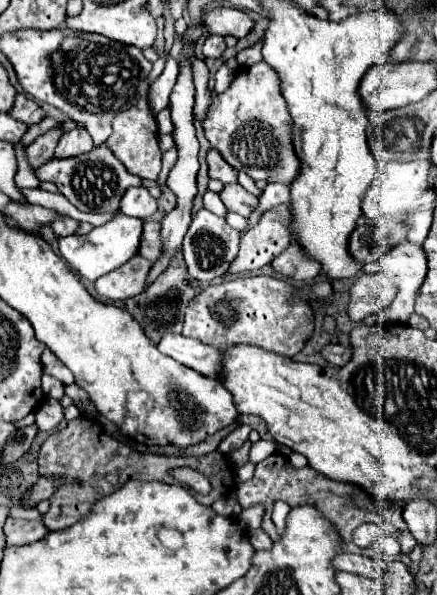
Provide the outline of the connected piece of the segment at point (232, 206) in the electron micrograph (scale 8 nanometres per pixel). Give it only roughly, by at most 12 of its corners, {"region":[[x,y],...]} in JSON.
{"region":[[228,184],[220,192],[224,206],[244,218],[258,198],[240,184]]}

